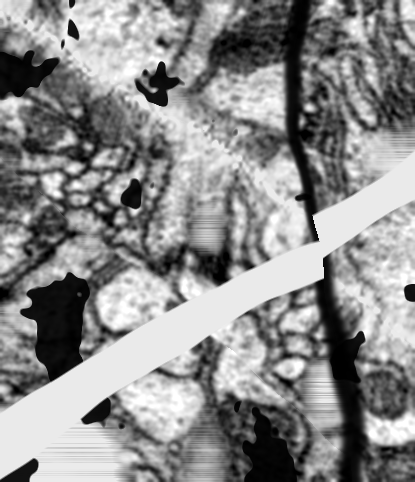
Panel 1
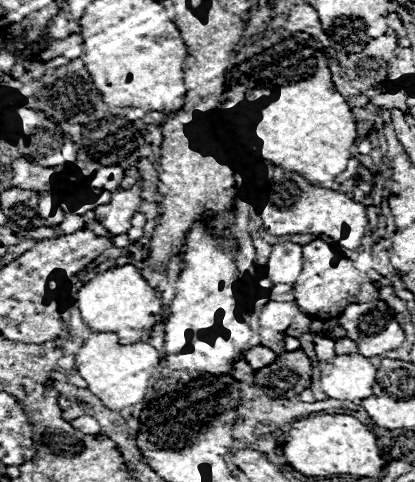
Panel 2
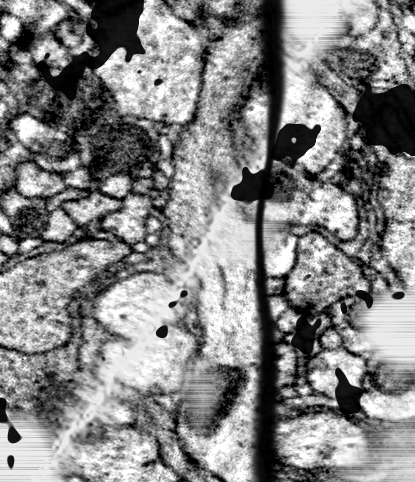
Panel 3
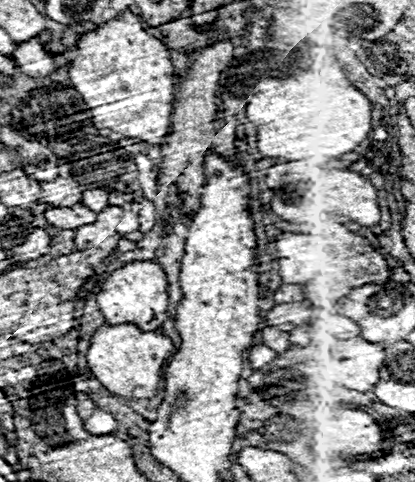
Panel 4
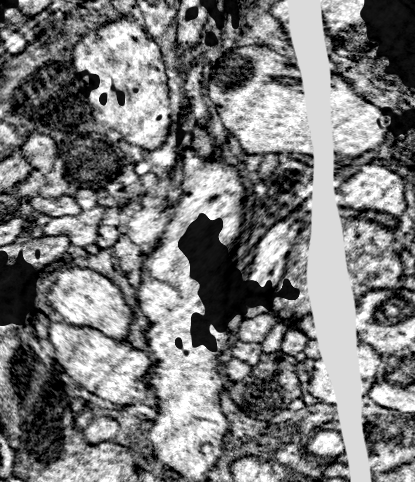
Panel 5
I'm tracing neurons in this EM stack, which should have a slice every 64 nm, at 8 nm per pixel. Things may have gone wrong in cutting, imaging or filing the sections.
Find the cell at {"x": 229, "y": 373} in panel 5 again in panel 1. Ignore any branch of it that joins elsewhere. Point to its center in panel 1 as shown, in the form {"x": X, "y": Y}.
{"x": 289, "y": 369}

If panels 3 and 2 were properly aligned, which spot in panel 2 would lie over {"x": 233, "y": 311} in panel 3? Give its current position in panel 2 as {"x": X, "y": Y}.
{"x": 204, "y": 320}

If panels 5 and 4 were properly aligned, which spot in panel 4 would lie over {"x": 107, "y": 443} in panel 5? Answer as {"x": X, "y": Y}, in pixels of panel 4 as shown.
{"x": 109, "y": 436}

